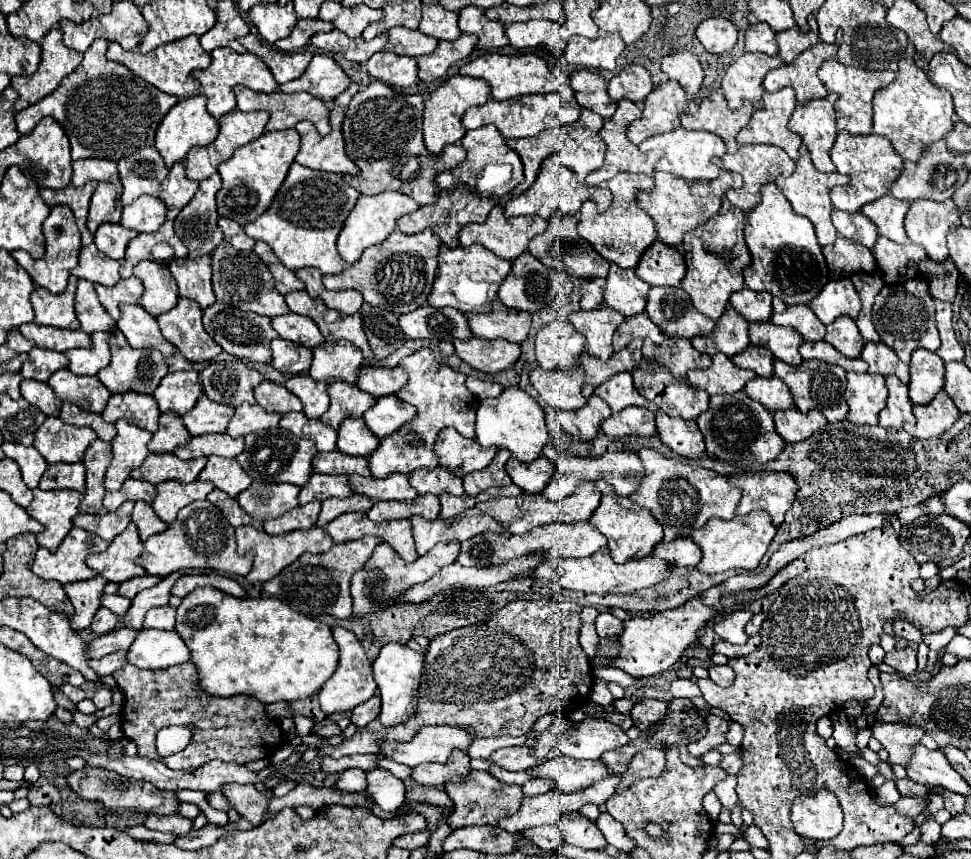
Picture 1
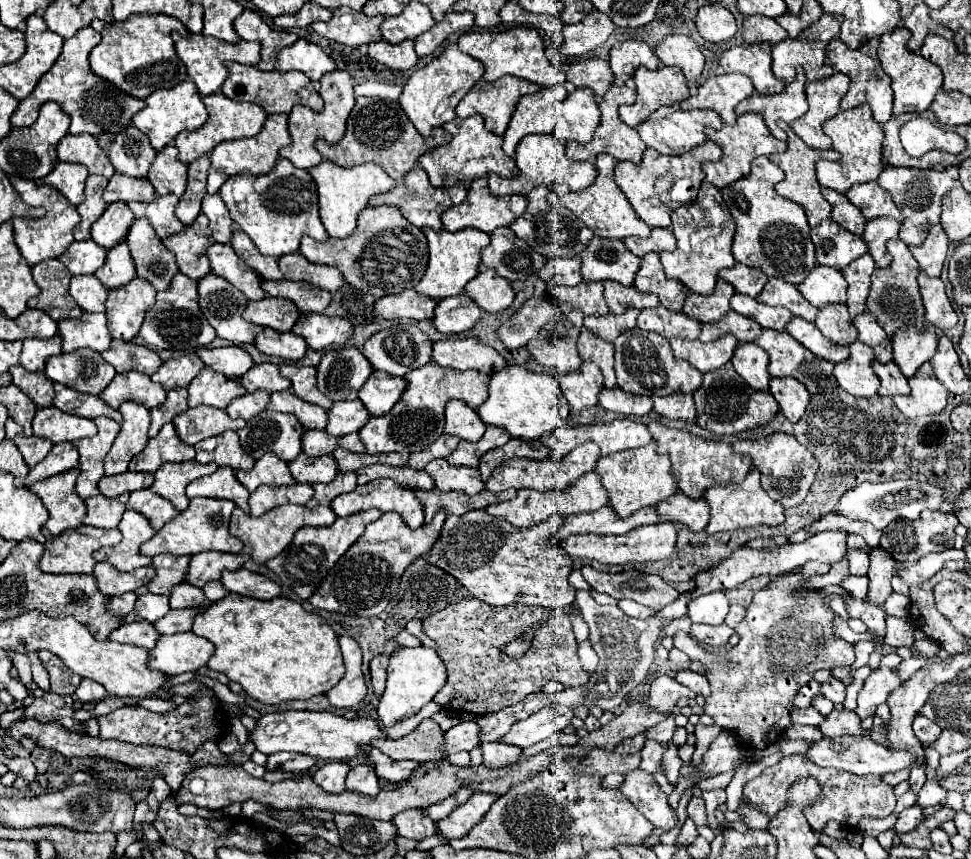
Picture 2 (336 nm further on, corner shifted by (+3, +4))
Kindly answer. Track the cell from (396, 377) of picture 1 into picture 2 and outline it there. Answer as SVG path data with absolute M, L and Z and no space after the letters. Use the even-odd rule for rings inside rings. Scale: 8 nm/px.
M407 324L401 328L387 328L383 332L377 332L363 344L361 352L375 370L383 370L391 376L405 376L409 370L421 368L431 360L431 342L417 326Z

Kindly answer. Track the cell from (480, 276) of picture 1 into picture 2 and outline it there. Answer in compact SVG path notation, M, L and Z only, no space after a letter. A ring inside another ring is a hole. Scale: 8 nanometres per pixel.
M423 228L423 234L427 236L427 244L429 244L429 264L425 276L415 286L415 290L435 300L463 294L465 284L479 274L481 250L489 244L489 234L475 228L463 228L459 232L447 232L447 230L435 232L431 228Z

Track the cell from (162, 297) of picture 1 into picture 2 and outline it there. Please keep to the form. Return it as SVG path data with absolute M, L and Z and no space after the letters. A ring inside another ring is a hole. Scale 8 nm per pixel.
M145 218L133 222L127 234L127 244L137 266L137 276L147 280L155 290L165 290L179 270L175 256L155 236L151 224Z

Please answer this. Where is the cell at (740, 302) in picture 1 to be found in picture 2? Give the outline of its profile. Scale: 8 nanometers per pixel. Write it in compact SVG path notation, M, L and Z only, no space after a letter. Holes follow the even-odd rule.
M735 264L729 270L721 270L719 278L733 284L733 288L741 294L747 294L751 298L757 298L763 290L763 286L767 284L767 276L761 270L753 270L749 266L741 266Z

